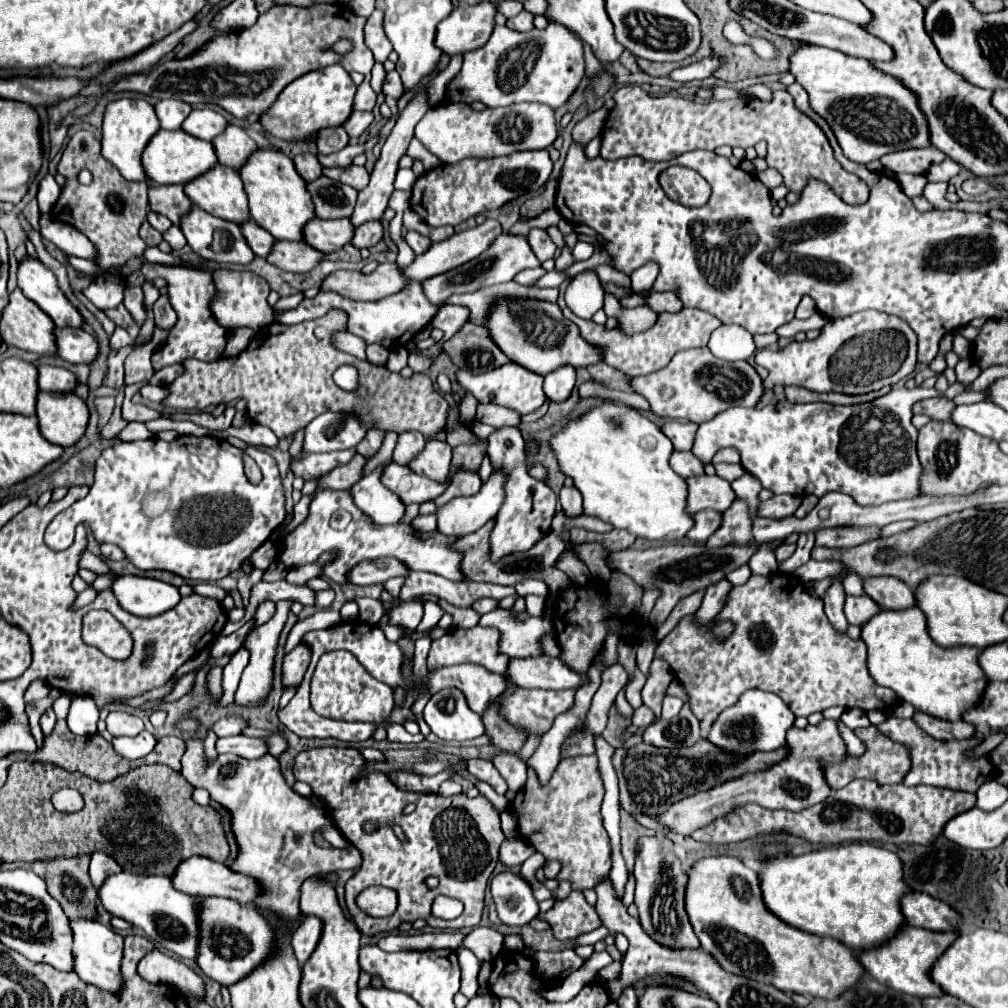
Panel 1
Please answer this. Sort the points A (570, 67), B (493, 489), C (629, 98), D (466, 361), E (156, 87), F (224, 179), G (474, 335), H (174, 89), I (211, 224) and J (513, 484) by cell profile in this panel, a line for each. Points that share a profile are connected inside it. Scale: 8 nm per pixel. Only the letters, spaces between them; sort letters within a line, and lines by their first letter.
A
B
C
D G
E H
F
I
J

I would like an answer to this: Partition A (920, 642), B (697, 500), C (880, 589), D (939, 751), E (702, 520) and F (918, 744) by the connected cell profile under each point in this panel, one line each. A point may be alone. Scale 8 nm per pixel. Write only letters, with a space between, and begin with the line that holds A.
A
B
C
D F
E

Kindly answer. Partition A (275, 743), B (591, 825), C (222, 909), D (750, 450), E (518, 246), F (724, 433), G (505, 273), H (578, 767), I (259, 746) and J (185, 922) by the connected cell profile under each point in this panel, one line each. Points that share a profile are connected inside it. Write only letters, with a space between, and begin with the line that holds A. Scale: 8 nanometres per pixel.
A
B H
C
D F
E G
I
J

